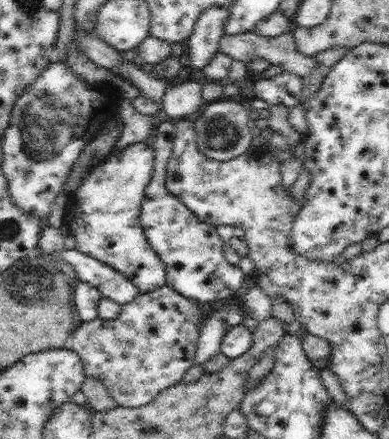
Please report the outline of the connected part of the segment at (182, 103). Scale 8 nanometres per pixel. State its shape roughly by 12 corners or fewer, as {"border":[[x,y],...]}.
{"border":[[196,81],[167,85],[162,110],[171,119],[195,117],[203,105]]}

